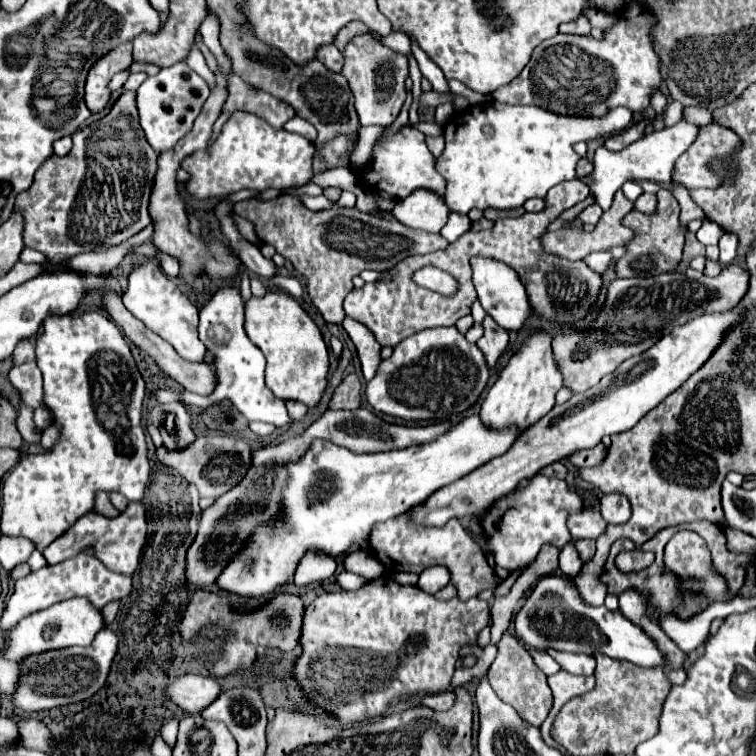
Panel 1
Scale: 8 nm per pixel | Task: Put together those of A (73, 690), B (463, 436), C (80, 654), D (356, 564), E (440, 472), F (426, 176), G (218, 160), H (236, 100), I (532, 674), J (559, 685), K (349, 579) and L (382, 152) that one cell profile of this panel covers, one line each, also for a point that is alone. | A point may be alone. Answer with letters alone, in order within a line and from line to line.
A C
B E
D
F L
G
H
I
J
K

